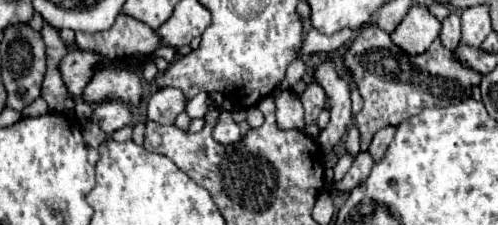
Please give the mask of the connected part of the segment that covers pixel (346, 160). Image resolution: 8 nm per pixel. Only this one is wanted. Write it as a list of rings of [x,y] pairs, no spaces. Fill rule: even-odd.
[[[343,153],[341,157],[339,157],[339,161],[337,161],[337,165],[333,167],[333,171],[335,171],[335,181],[339,181],[339,179],[343,179],[343,175],[351,169],[351,165],[353,165],[353,155],[351,153]]]

